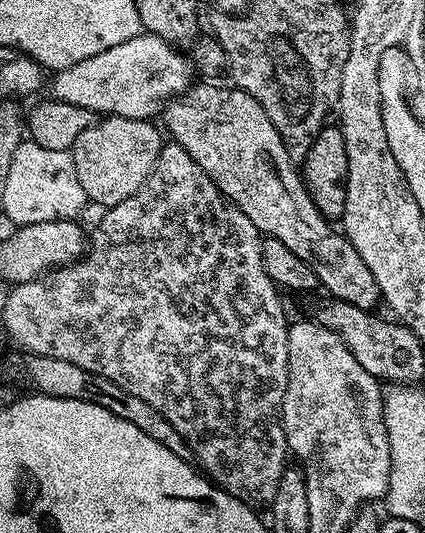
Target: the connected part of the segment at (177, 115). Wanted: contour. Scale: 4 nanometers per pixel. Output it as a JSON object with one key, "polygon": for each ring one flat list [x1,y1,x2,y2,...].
{"polygon":[[196,82,186,92,167,102,161,119,173,135,172,140,189,153,233,204,241,207,245,215,249,215,260,234,281,240,302,263,307,263,315,273,316,282,320,286,324,285,334,300,374,310,374,305,379,305,381,301,376,279,373,279,372,272,366,267,353,243,336,226,335,230,331,226,334,224,317,211,313,199,307,194,307,188,303,186,296,162,289,155,277,127,273,127,269,115,265,115,261,103,257,103,257,99,253,99,253,95,245,91,224,85]]}

